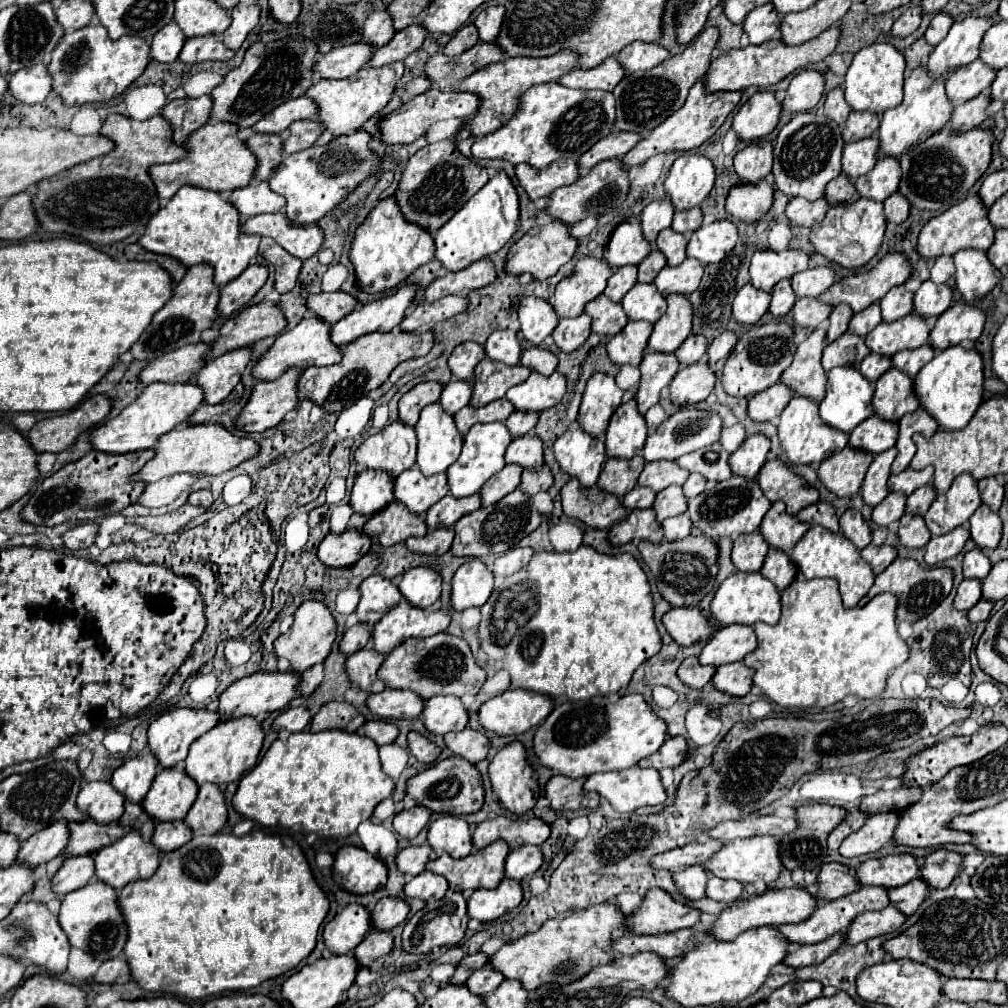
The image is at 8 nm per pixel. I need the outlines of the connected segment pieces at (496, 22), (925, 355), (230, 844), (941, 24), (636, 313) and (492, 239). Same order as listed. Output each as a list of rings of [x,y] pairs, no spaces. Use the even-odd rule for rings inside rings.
[[[487,7],[477,15],[477,19],[473,23],[475,23],[477,31],[479,31],[479,41],[497,39],[503,15],[505,15],[505,7]]]
[[[921,345],[921,347],[915,347],[915,349],[905,349],[901,353],[895,353],[893,355],[893,367],[897,369],[903,369],[905,373],[909,375],[917,375],[919,369],[929,363],[931,359],[935,357],[935,349],[931,345]]]
[[[261,829],[251,831],[245,837],[235,837],[233,833],[215,833],[209,837],[195,835],[185,847],[179,847],[171,853],[163,853],[161,865],[153,877],[131,881],[129,885],[125,885],[119,893],[119,905],[121,905],[123,917],[125,917],[125,923],[129,929],[125,957],[129,961],[133,979],[145,991],[173,993],[173,995],[183,997],[183,999],[203,999],[203,997],[219,995],[225,991],[247,991],[247,989],[253,989],[267,979],[279,977],[281,973],[295,969],[315,949],[319,927],[329,911],[329,899],[323,893],[323,889],[319,887],[319,883],[315,881],[313,871],[309,867],[309,861],[305,857],[303,849],[299,847],[299,843],[293,841],[293,837],[287,833],[277,835],[277,833],[269,833],[269,831],[261,831]]]
[[[943,11],[937,13],[937,15],[933,17],[929,29],[925,31],[925,39],[927,39],[931,45],[937,45],[937,43],[949,33],[949,29],[951,29],[953,23],[955,23],[955,19],[953,19],[951,15],[947,15],[947,13],[943,13]]]
[[[637,283],[621,301],[627,317],[631,321],[645,319],[649,323],[655,323],[667,309],[665,297],[657,291],[657,287],[651,283]]]
[[[499,171],[495,177],[489,179],[489,183],[477,191],[463,207],[461,211],[451,217],[437,233],[433,233],[435,241],[435,259],[447,269],[447,271],[461,271],[469,267],[471,263],[483,259],[485,255],[497,253],[517,231],[519,225],[519,199],[513,183],[509,177]]]

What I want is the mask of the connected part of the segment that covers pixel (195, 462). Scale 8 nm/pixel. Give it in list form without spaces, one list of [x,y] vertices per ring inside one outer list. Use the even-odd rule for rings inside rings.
[[[185,423],[159,437],[155,445],[155,457],[149,459],[137,475],[133,475],[133,481],[149,485],[167,475],[177,475],[177,473],[219,475],[219,473],[225,473],[237,467],[241,461],[257,455],[257,451],[259,451],[259,445],[253,439],[235,437],[227,429],[223,429],[219,423],[209,423],[209,425],[187,425]]]

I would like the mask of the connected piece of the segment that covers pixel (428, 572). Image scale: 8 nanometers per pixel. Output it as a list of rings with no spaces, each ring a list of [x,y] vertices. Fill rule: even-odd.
[[[415,567],[403,575],[399,589],[409,603],[425,609],[441,597],[441,575],[431,567]]]

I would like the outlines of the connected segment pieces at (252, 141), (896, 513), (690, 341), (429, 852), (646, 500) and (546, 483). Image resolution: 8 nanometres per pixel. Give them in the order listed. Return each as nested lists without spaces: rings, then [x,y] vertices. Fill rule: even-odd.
[[[251,133],[243,135],[243,143],[253,151],[257,157],[257,169],[255,169],[255,179],[269,179],[273,169],[281,163],[281,137],[279,135],[261,135],[261,133]]]
[[[891,491],[875,509],[873,509],[873,523],[889,527],[891,523],[899,521],[901,515],[905,513],[905,501],[907,495],[899,491]]]
[[[689,335],[685,339],[685,343],[675,351],[675,355],[677,355],[681,367],[693,365],[693,363],[697,363],[697,361],[701,361],[705,357],[707,347],[709,347],[709,343],[707,343],[707,339],[703,335]]]
[[[419,845],[419,847],[405,847],[397,855],[397,867],[405,875],[417,875],[425,869],[427,861],[435,859],[437,853],[429,845]]]
[[[635,487],[623,497],[623,505],[629,511],[633,511],[633,509],[649,509],[653,505],[655,497],[657,497],[657,493],[653,489],[649,489],[649,487]]]
[[[545,465],[541,469],[525,469],[523,471],[523,481],[521,481],[521,489],[525,489],[525,493],[529,493],[529,497],[533,497],[539,491],[547,491],[553,485],[553,473],[551,469]]]

